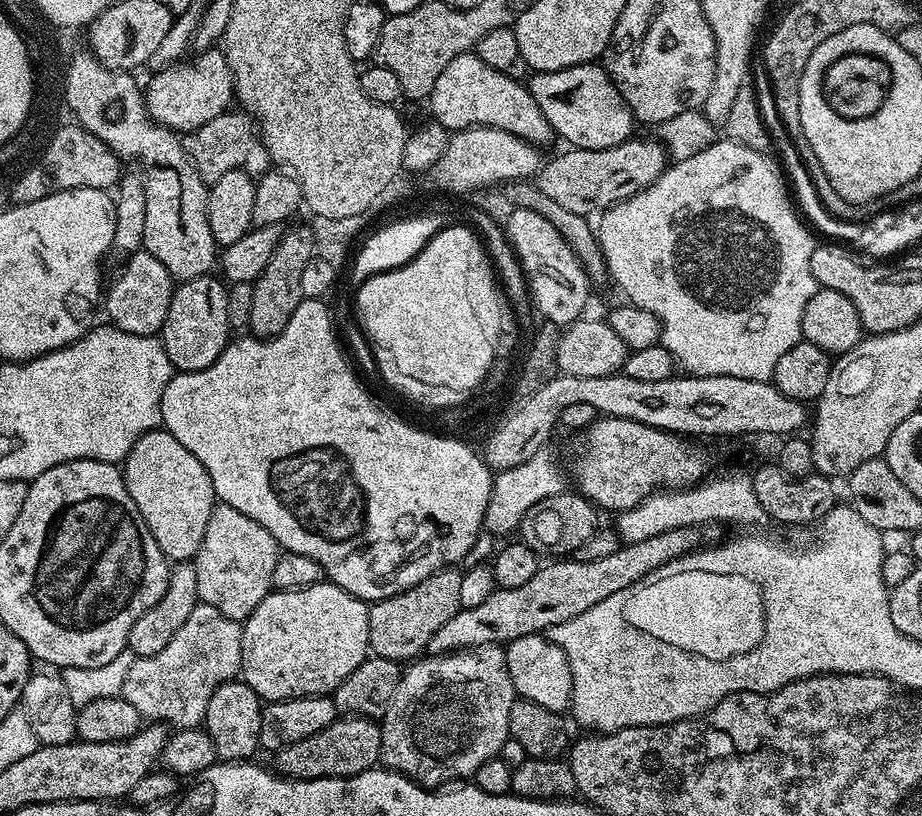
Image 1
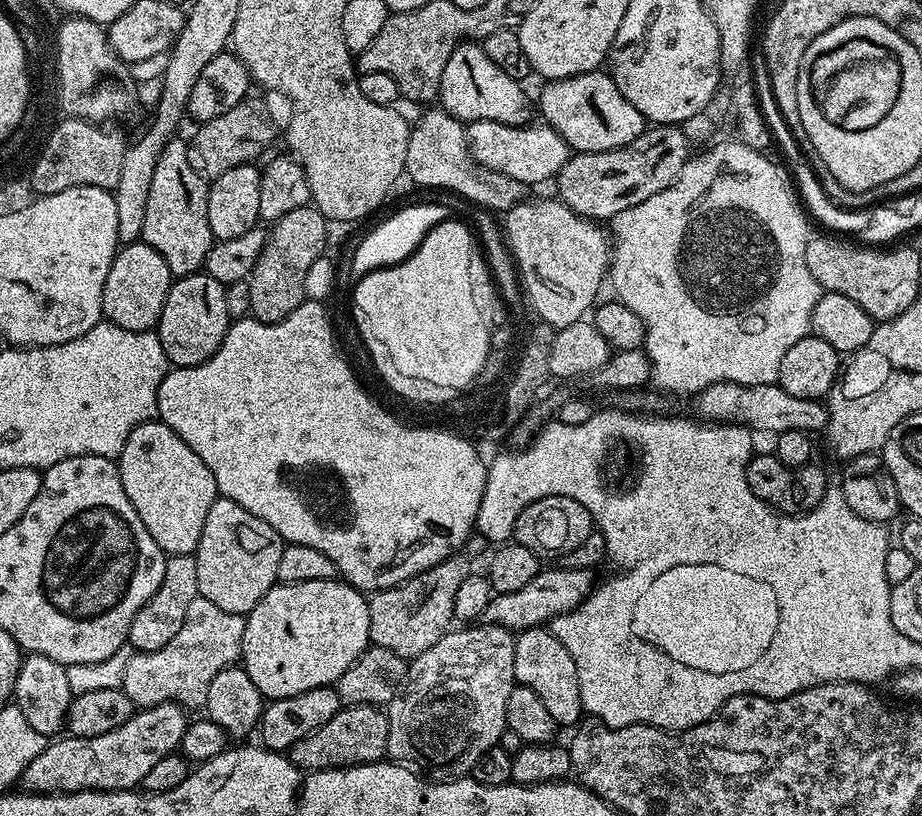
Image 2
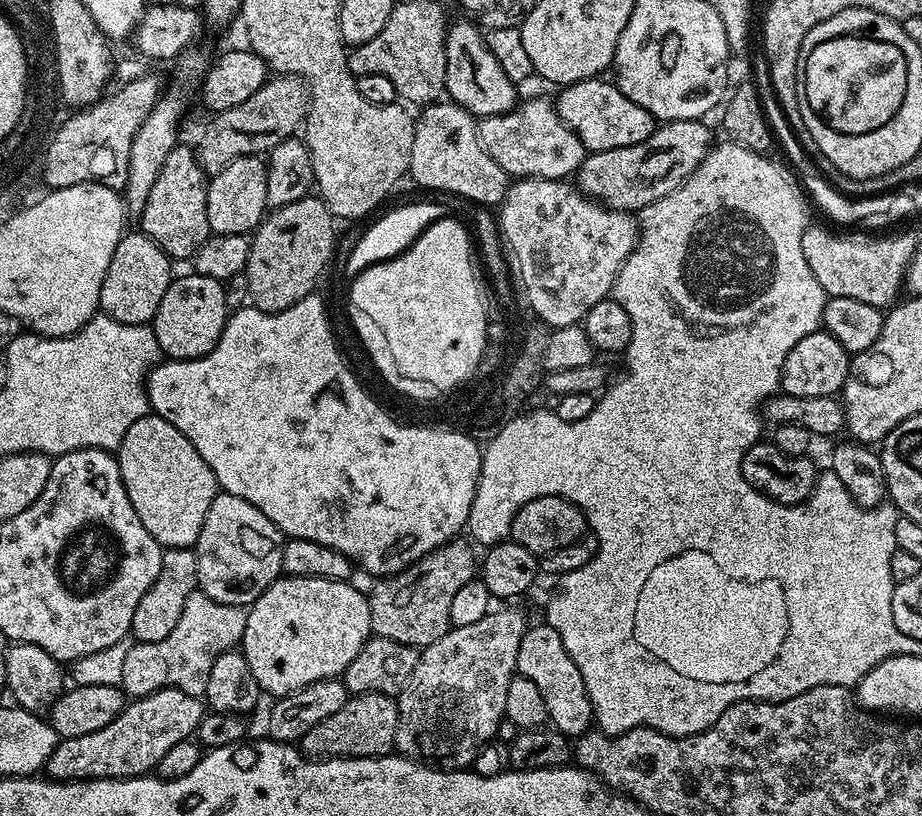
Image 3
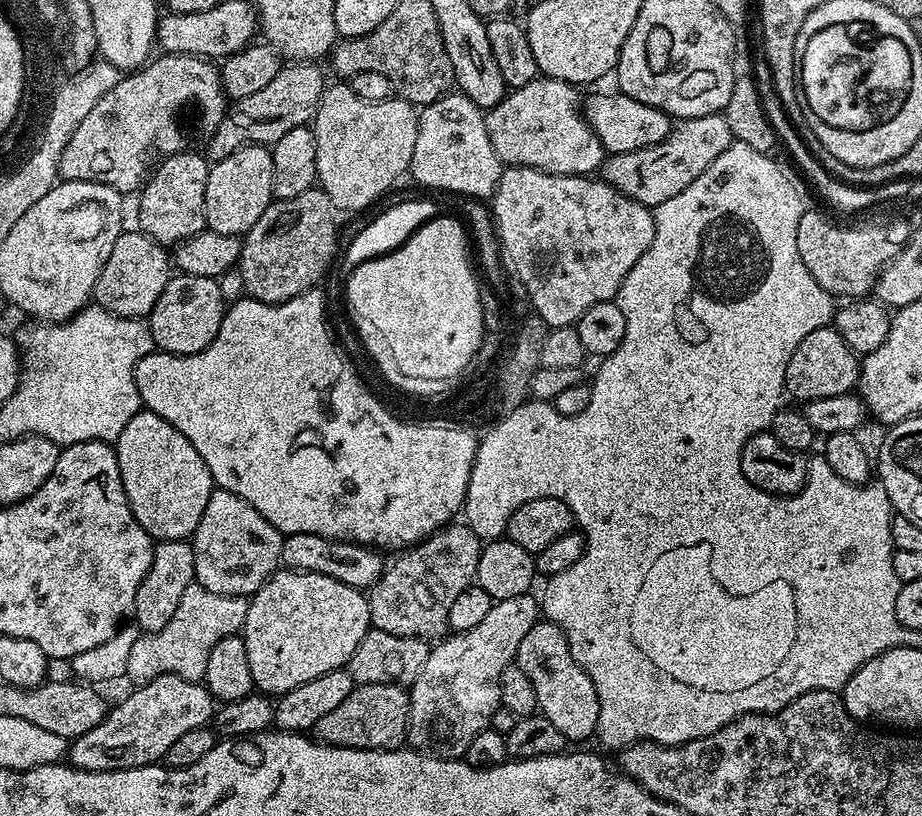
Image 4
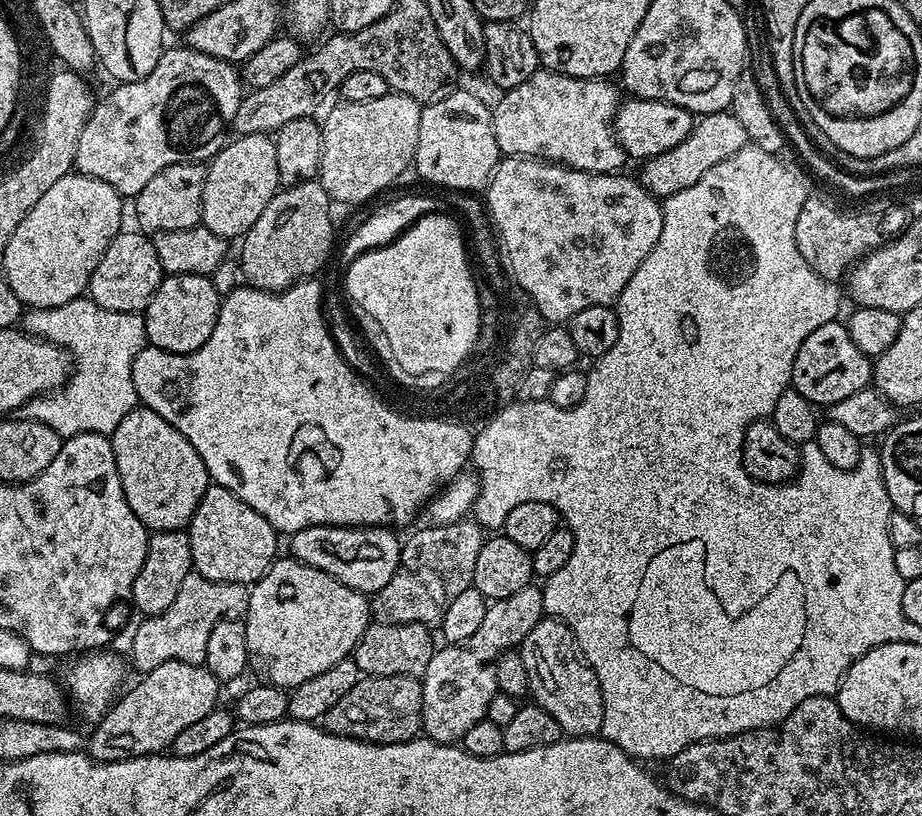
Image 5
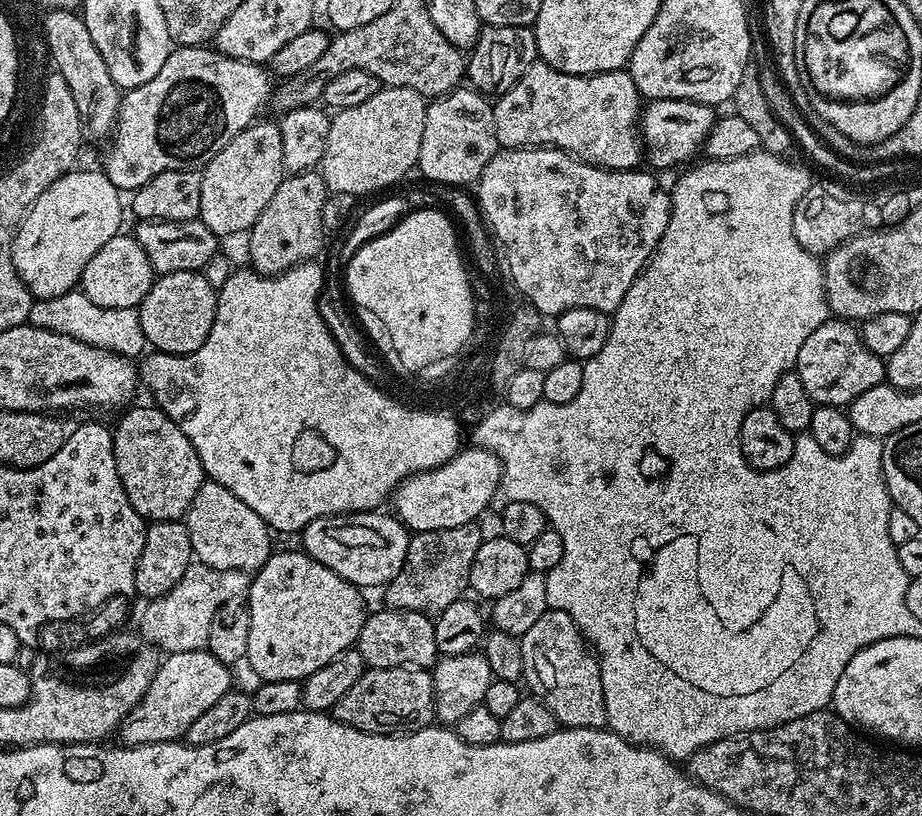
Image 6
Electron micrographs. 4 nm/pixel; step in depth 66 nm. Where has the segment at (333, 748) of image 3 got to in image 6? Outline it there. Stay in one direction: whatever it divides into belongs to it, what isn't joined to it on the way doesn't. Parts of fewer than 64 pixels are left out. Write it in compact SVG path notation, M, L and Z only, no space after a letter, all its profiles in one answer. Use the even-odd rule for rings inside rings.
M390 666L389 668L368 668L354 682L354 686L339 700L331 710L331 716L339 724L354 726L359 732L382 734L383 736L403 736L405 732L417 732L429 727L436 720L436 697L432 690L432 673L427 668Z

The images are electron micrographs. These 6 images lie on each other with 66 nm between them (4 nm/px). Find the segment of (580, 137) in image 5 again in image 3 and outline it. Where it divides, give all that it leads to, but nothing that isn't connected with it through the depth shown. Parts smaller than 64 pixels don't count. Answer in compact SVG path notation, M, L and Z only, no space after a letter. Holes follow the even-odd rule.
M551 99L523 101L506 114L479 117L478 131L486 154L512 178L562 180L575 174L584 163L584 143L564 125Z

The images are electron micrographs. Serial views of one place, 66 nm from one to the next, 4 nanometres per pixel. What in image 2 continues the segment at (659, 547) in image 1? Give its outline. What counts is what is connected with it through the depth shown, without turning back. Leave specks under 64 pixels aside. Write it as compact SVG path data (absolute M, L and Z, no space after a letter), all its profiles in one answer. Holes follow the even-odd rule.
M559 566L545 567L522 590L501 592L493 595L490 606L486 606L483 619L490 624L503 628L523 630L547 625L556 616L572 612L579 608L594 587L593 573L589 570L566 570Z

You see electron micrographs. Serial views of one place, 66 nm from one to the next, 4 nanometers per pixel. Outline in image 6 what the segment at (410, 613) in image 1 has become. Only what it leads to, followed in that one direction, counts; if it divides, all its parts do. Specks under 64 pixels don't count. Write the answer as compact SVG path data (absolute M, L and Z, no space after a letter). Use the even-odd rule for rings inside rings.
M479 523L454 526L450 530L426 530L417 532L409 539L406 562L402 570L383 589L384 604L400 611L420 612L433 618L439 616L450 602L461 599L468 588L470 565L485 533L480 533Z

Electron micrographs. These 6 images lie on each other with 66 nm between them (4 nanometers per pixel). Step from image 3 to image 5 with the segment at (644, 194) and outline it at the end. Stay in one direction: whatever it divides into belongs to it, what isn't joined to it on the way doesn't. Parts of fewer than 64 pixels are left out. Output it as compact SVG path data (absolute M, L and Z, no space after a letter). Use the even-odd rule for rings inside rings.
M731 110L703 113L693 123L690 134L674 150L666 150L666 154L658 154L654 158L643 161L644 168L638 173L640 184L646 191L657 198L667 198L686 190L686 186L694 186L718 162L726 162L726 158L734 158L738 150L749 147L745 128L734 118Z

